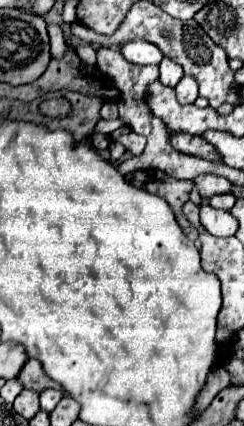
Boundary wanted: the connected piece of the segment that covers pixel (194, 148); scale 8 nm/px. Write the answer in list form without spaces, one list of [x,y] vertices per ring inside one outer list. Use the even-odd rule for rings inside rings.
[[[170,132],[170,142],[172,142],[172,148],[180,150],[182,154],[192,154],[196,158],[204,158],[208,162],[222,164],[220,154],[216,154],[216,150],[212,150],[212,146],[208,146],[208,142],[204,142],[202,136],[194,136],[194,134],[172,134]]]

